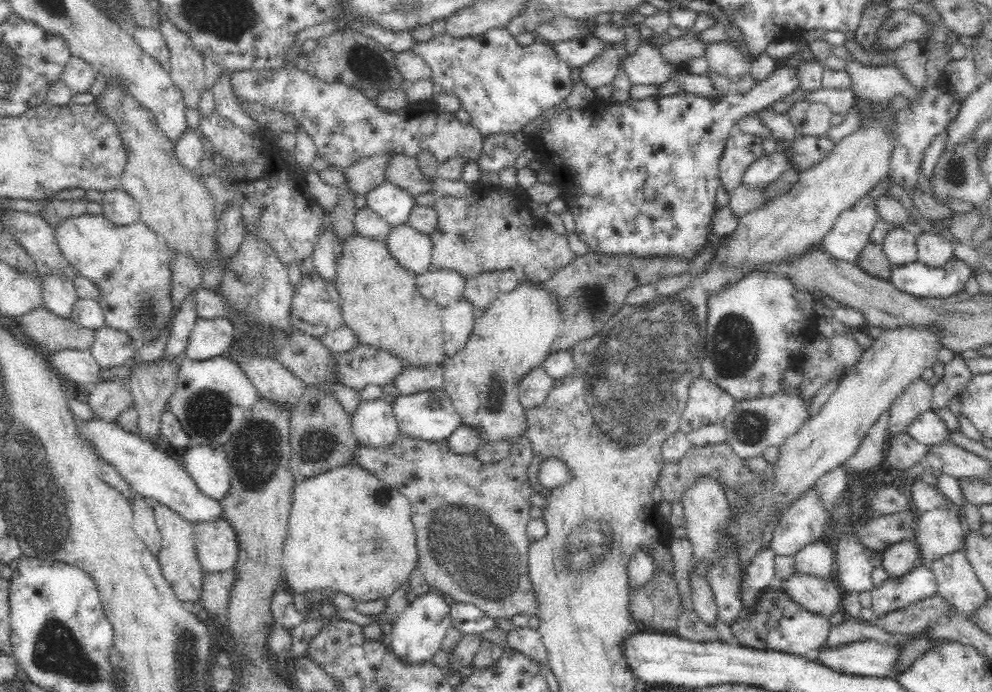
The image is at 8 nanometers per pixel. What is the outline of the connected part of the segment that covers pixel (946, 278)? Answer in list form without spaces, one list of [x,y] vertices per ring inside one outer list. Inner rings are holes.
[[[954,257],[939,267],[931,267],[918,260],[894,266],[890,281],[898,290],[915,297],[948,298],[964,291],[970,276],[970,266]]]

